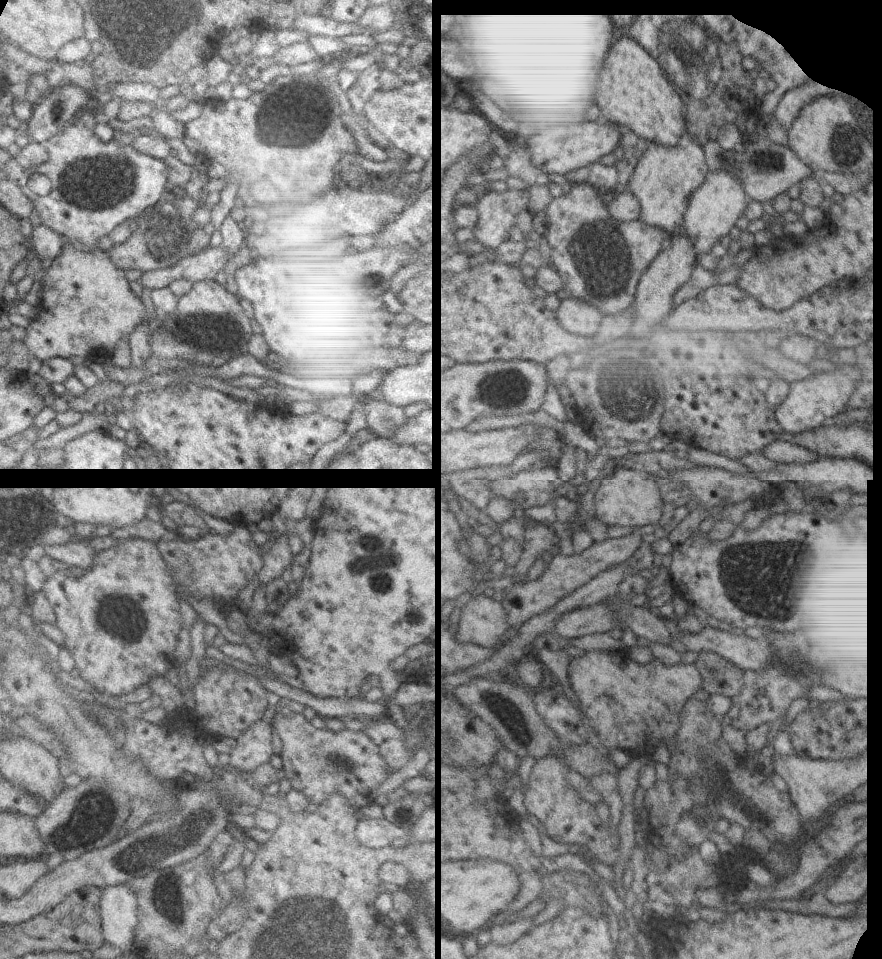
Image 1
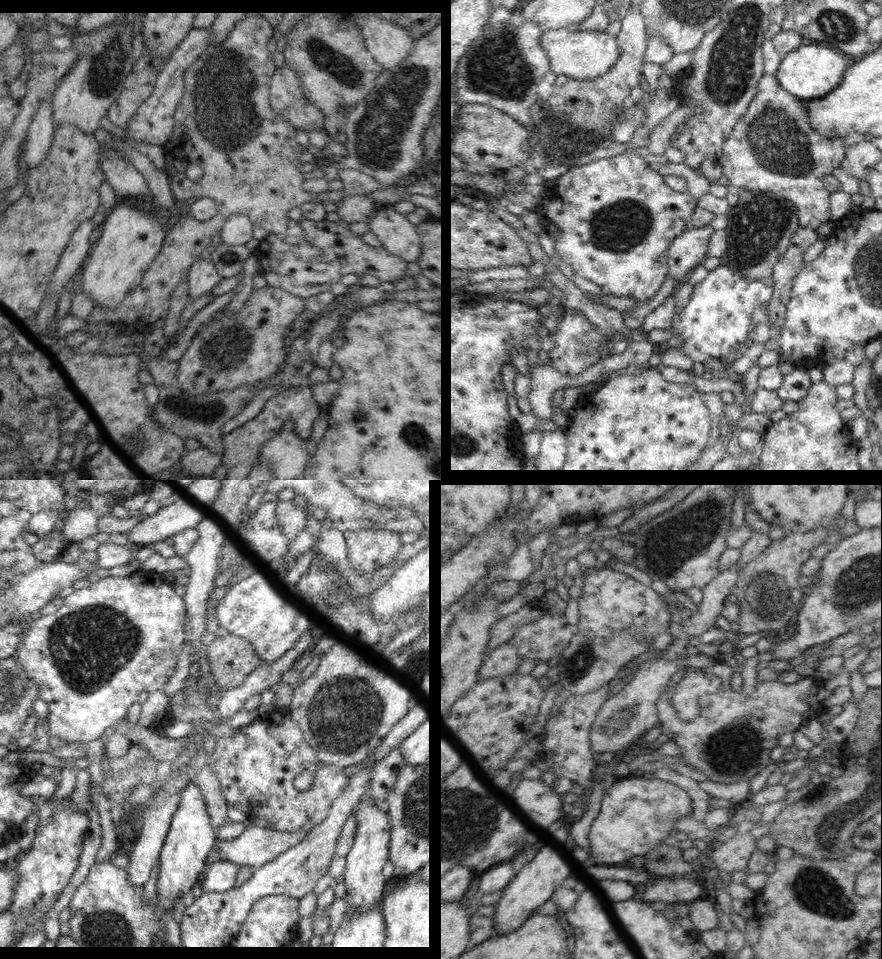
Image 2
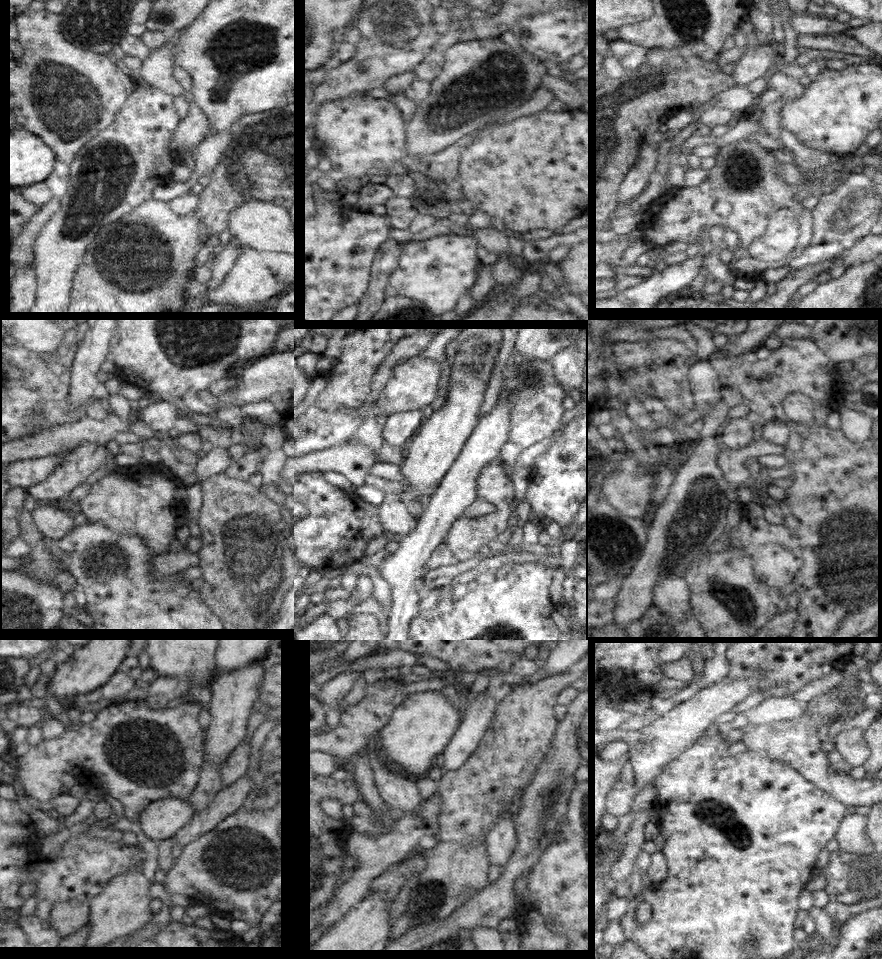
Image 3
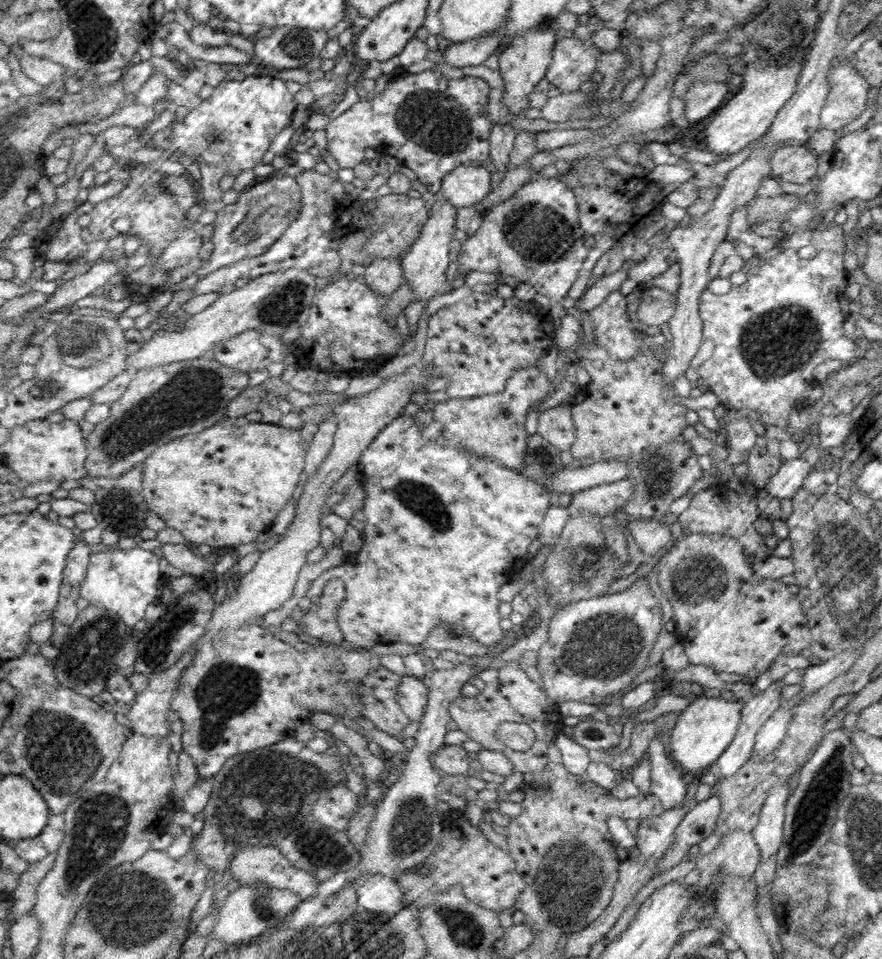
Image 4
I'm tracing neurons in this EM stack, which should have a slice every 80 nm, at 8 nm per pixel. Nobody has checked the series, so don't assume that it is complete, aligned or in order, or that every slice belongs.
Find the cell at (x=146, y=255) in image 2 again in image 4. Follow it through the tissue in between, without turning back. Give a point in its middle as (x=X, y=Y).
(x=705, y=728)

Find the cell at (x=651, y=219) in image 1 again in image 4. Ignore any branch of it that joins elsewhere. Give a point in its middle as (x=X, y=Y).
(x=476, y=5)

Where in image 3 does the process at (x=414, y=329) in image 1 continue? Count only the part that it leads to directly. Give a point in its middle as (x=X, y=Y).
(x=69, y=918)

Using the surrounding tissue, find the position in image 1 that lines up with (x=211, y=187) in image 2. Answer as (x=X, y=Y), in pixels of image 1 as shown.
(x=372, y=884)

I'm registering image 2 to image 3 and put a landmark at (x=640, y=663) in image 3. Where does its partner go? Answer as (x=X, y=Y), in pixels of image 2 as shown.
(x=527, y=617)

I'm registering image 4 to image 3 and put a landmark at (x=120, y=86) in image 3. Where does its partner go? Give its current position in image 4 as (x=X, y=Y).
(x=111, y=733)

